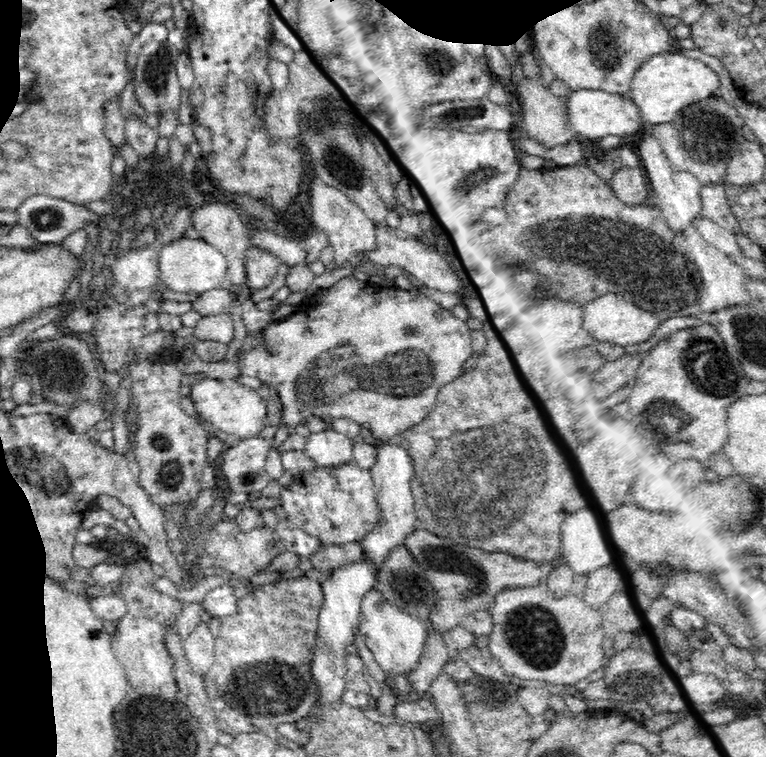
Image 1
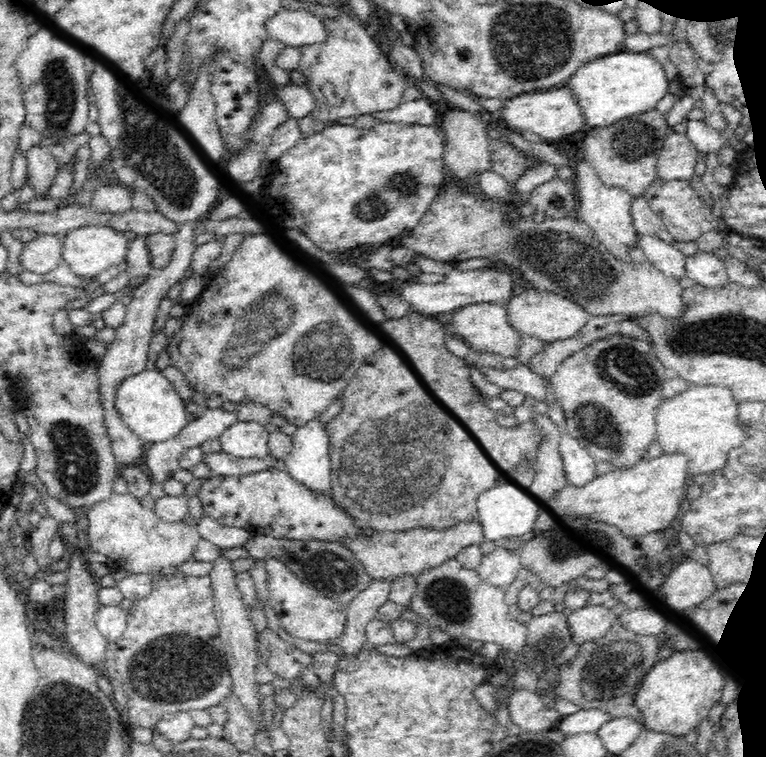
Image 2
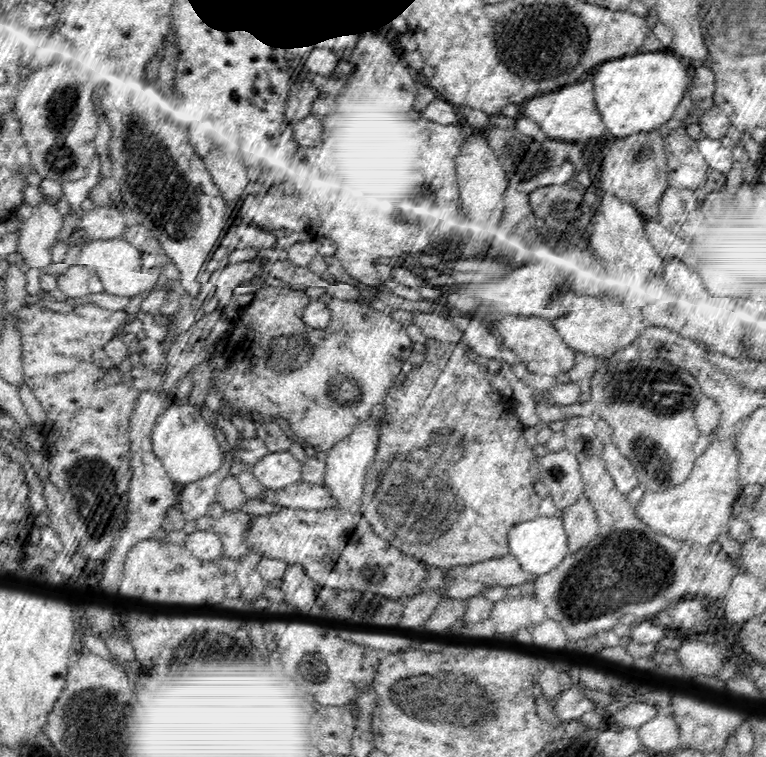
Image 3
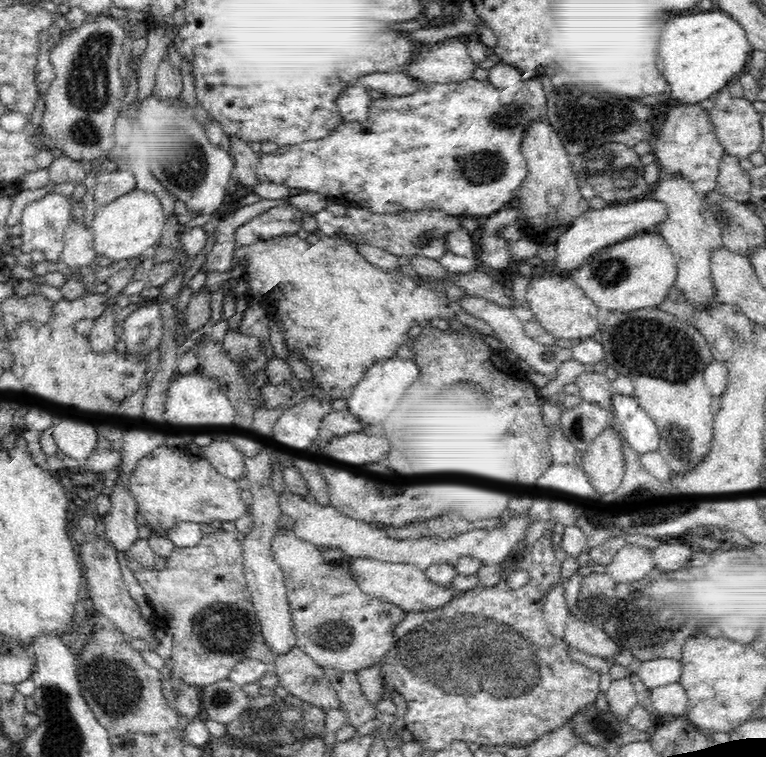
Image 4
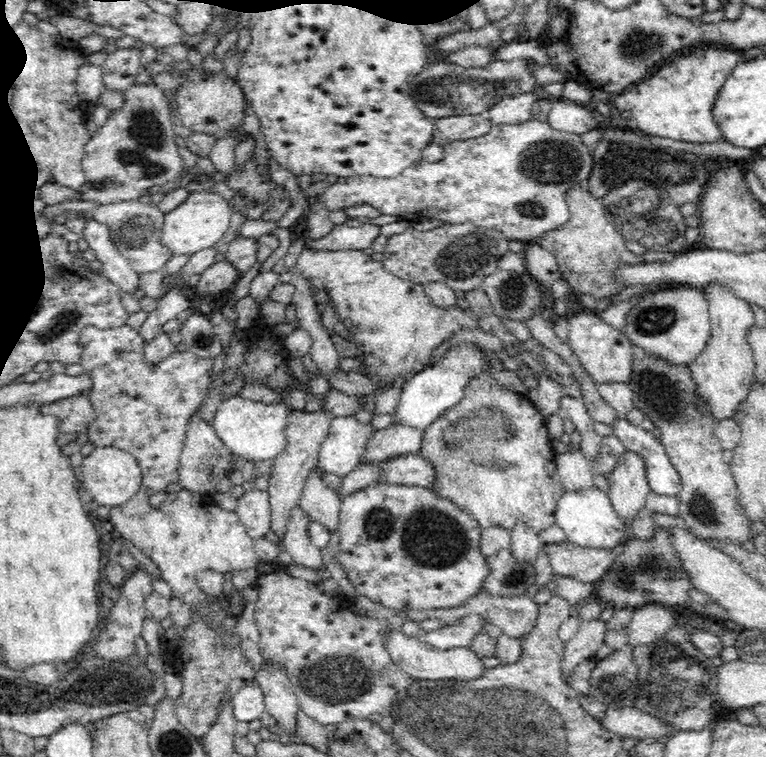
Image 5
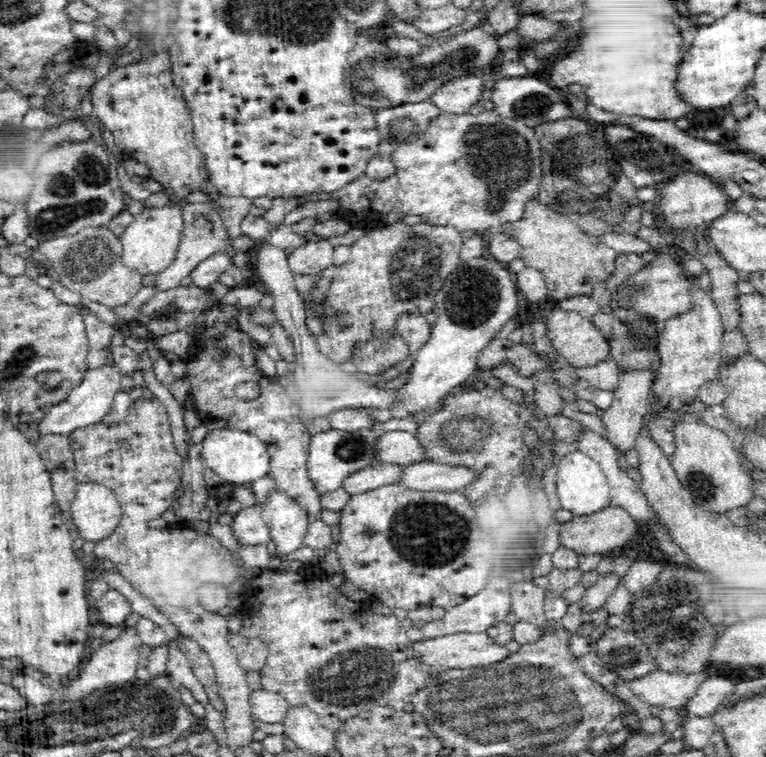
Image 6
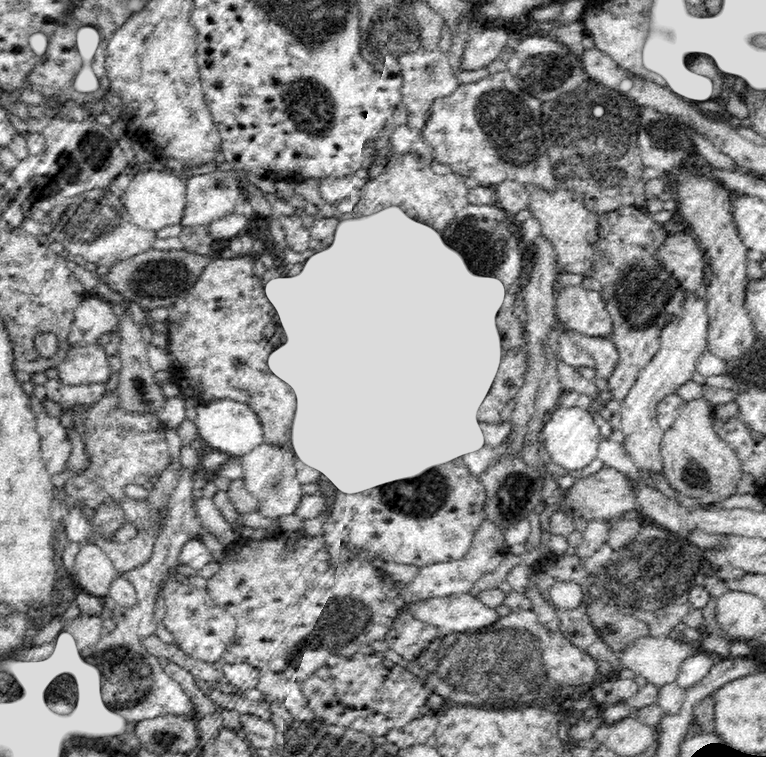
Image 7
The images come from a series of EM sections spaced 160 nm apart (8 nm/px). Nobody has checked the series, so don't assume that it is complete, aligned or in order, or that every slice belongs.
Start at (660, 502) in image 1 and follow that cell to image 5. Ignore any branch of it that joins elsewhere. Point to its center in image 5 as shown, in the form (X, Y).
(664, 477)

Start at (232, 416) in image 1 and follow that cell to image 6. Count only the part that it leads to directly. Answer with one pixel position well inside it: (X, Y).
(241, 458)

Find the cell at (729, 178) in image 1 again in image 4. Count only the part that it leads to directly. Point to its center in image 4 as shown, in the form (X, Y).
(738, 124)

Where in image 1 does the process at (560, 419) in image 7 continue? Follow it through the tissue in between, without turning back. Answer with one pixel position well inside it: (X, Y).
(591, 539)

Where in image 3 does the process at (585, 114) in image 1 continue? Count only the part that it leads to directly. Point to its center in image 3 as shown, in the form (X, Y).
(571, 115)

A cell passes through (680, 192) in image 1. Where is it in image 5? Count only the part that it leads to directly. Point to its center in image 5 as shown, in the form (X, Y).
(725, 372)

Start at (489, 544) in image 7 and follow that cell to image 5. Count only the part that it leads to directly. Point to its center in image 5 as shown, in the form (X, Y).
(459, 635)

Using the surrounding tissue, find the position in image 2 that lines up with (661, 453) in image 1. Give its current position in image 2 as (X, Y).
(587, 444)

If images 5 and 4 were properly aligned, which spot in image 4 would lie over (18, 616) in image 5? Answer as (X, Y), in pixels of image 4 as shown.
(0, 569)

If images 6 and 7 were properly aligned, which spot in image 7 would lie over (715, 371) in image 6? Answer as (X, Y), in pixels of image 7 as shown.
(709, 342)

